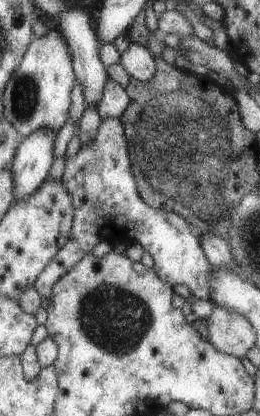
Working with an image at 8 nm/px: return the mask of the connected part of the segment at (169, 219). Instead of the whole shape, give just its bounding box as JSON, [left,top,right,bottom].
[35,118,215,299]

